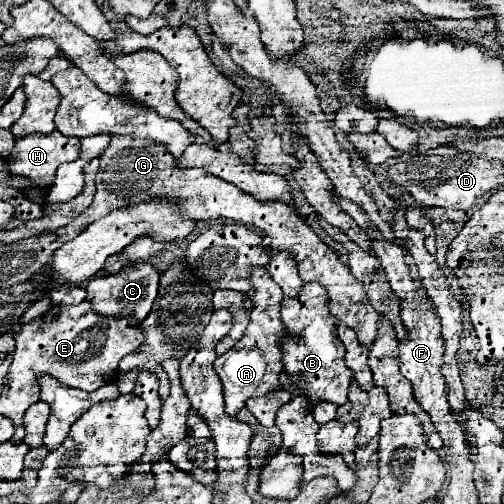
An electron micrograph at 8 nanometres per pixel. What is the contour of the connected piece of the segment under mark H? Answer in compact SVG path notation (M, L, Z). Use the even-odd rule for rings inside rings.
M54 130L52 134L32 134L26 138L18 138L16 146L12 148L10 156L6 158L8 168L12 174L20 174L26 176L30 180L34 180L38 186L50 188L54 182L54 172L62 162L74 162L80 154L80 140L78 138L68 138L64 134L60 134L58 130Z

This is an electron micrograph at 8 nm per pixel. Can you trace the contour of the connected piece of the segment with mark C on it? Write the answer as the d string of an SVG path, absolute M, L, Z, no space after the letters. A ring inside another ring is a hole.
M150 262L132 264L132 266L126 266L118 274L92 278L86 288L88 300L104 316L132 316L132 322L142 322L148 316L152 302L158 294L158 280L160 280L160 274ZM108 298L112 298L112 300L108 300Z

